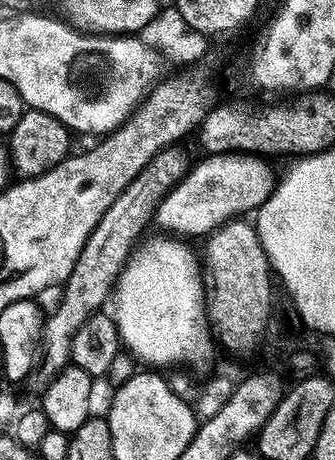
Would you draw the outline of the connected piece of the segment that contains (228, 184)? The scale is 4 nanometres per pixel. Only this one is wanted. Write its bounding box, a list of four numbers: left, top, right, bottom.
[153,154,276,238]

